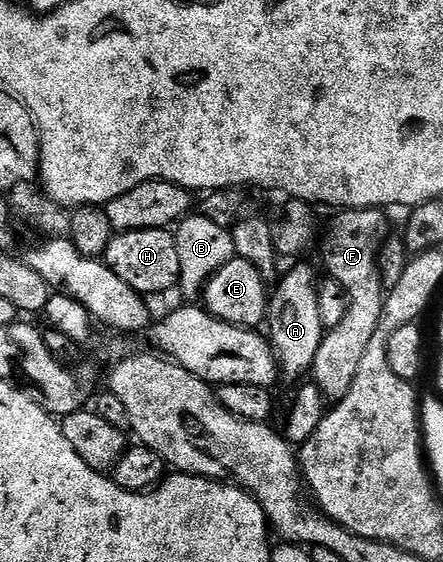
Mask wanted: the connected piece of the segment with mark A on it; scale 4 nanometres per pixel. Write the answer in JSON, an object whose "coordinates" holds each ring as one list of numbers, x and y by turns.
{"coordinates":[[297,261,293,264,294,267,289,272,282,274,280,278,276,280,275,285,272,288,269,296,269,314,267,316,267,338,269,344,273,346,273,352,277,357,277,366,280,367,280,374,286,379,300,380,301,374,308,372,313,366,315,361,315,353,319,353,319,345,323,341,325,336,326,327,323,325,323,321,319,317,319,293,317,288,319,286,319,274,309,263,299,263,303,261]]}

